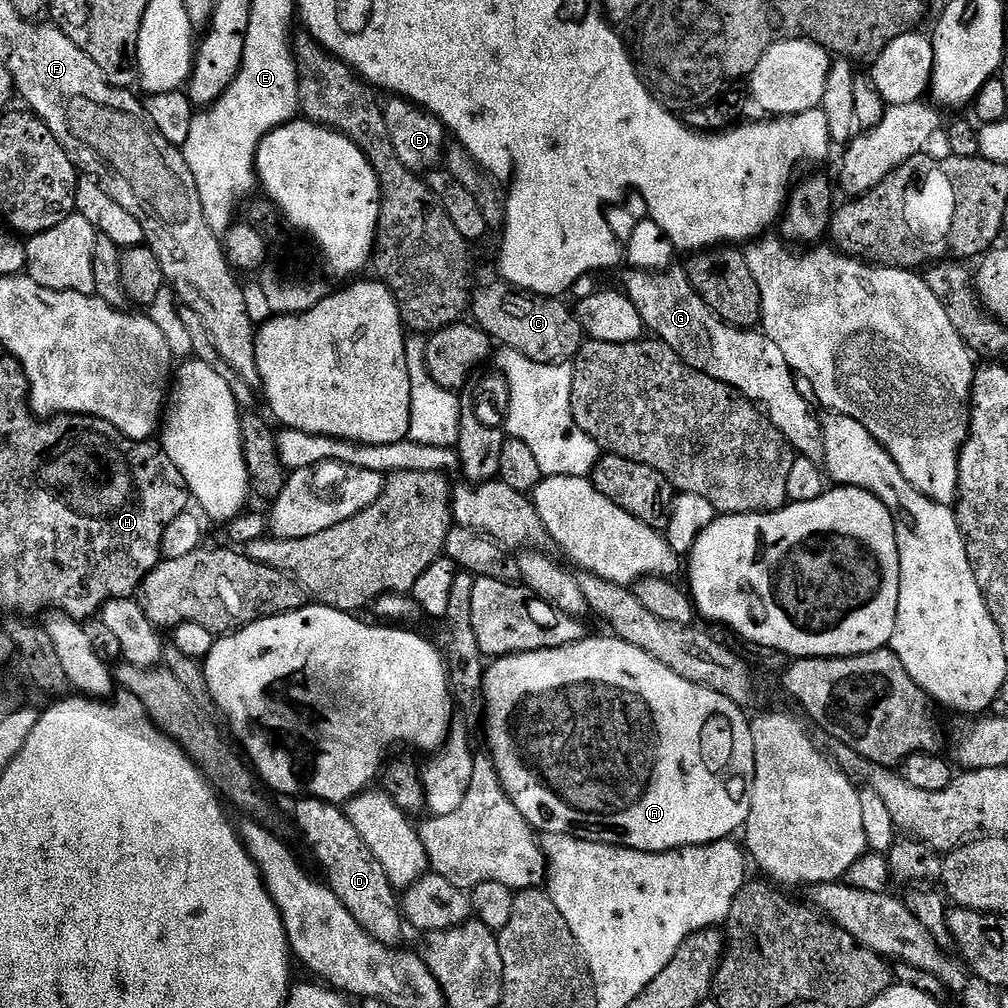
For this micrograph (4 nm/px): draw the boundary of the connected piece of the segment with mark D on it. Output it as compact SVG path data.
M309 795L297 799L295 804L296 824L304 831L304 840L312 847L317 862L324 867L323 879L332 893L354 914L354 922L358 922L370 938L389 946L399 945L406 921L397 889L392 887L390 878L386 878L386 870L378 866L378 858L370 854L370 846L366 846L358 830L354 830L350 818L346 818L343 807Z

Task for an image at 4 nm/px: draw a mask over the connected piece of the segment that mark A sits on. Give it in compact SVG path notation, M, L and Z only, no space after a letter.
M585 638L561 648L501 656L487 665L482 691L482 727L488 731L487 751L506 794L518 806L522 818L540 834L566 834L639 852L673 852L675 848L713 844L735 837L748 820L754 782L754 738L749 717L744 717L745 709L714 690L678 678L674 670L666 670L662 662L650 658L646 650L638 650L638 646L630 646L619 638L611 639Z

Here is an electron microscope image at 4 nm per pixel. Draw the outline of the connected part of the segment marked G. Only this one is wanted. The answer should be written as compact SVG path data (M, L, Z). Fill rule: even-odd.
M670 268L662 273L645 272L643 270L627 269L624 276L622 291L625 296L634 302L638 314L642 318L645 329L655 339L662 341L682 362L686 362L694 370L714 378L718 382L726 382L735 392L751 400L759 406L768 421L792 444L792 451L810 458L818 465L824 463L824 429L821 417L816 417L808 409L809 397L803 396L800 392L800 384L794 375L792 368L786 362L786 357L769 336L765 336L760 330L745 330L743 328L732 328L725 320L719 320L702 302L702 298L694 290L694 286L688 280L688 273L685 269Z

